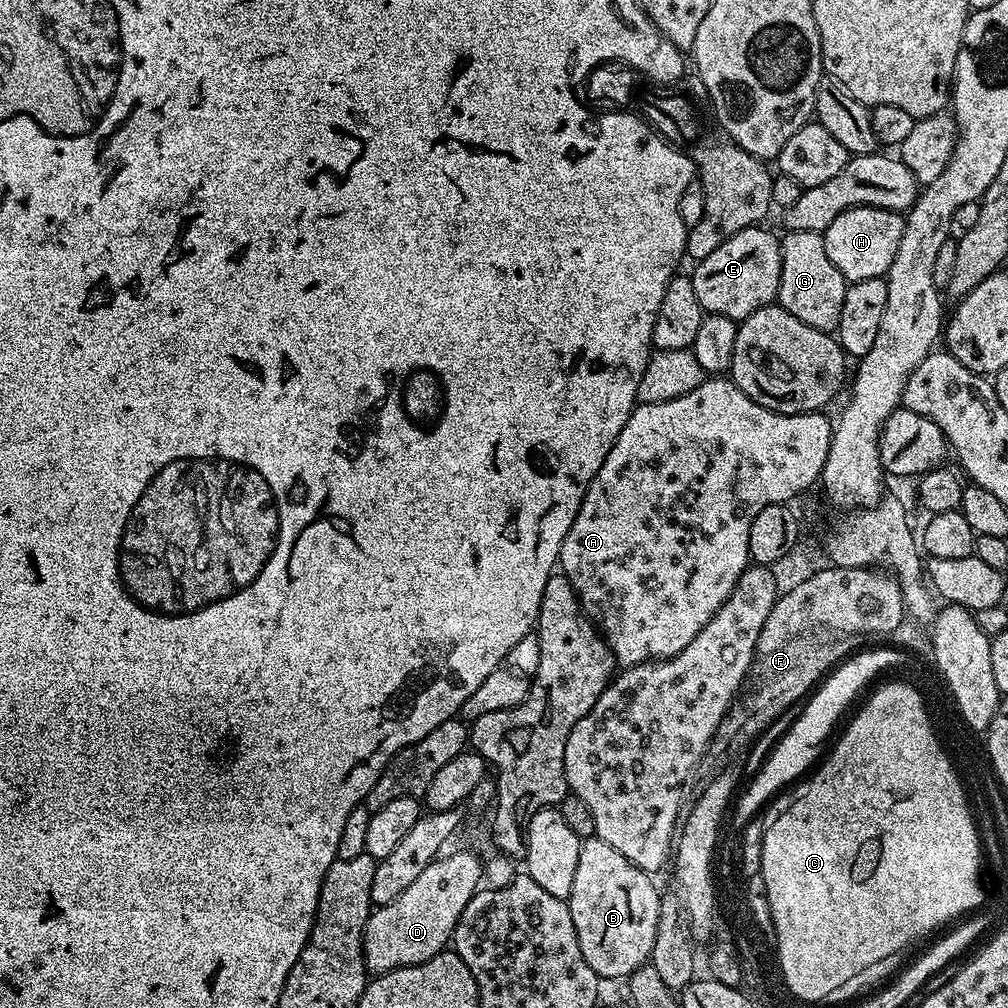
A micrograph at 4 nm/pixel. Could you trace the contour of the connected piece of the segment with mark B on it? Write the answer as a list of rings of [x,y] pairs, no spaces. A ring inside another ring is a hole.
[[[588,838],[581,843],[574,886],[570,886],[568,909],[574,918],[582,958],[605,981],[619,976],[628,978],[643,964],[649,963],[654,934],[658,930],[661,893],[652,885],[653,877],[634,866],[614,846]]]

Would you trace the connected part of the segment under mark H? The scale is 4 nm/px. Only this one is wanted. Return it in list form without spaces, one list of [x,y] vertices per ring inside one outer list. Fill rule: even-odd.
[[[862,206],[847,208],[842,214],[838,214],[822,235],[830,262],[838,266],[845,281],[851,282],[879,276],[887,277],[894,262],[894,254],[898,254],[898,242],[902,242],[903,233],[904,216],[901,213],[874,206]]]

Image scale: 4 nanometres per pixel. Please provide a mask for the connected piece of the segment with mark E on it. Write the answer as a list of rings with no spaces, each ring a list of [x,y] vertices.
[[[764,226],[747,228],[734,234],[734,238],[726,238],[714,254],[699,260],[693,268],[696,269],[690,272],[690,279],[694,294],[698,294],[705,313],[739,322],[776,300],[782,270],[780,240]]]

